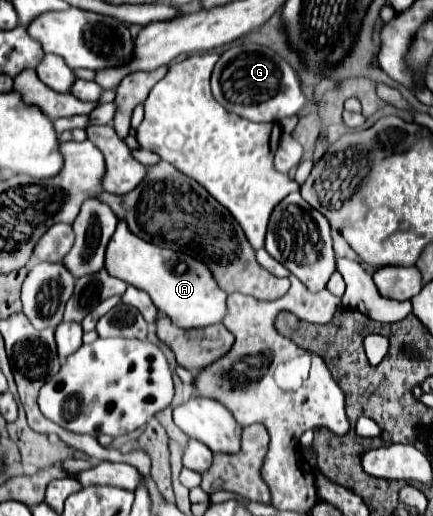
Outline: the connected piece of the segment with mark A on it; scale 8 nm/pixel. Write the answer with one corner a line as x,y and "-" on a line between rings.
124,219
118,221
116,233
112,235
106,249
106,271
108,275
122,279
136,289
142,289
150,295
152,303
160,313
172,319
174,325
182,329
206,327
212,323
222,323
226,311
226,293
216,287
212,273
204,263
192,259
190,255
176,253
172,249
156,247
140,237
136,237

